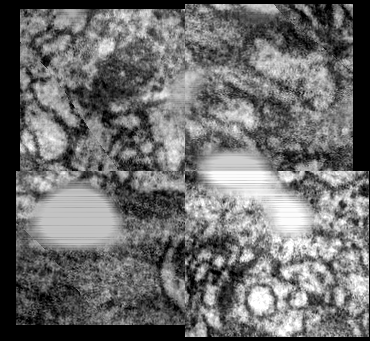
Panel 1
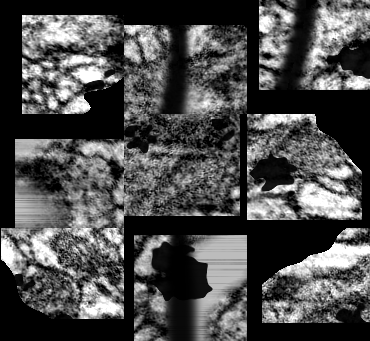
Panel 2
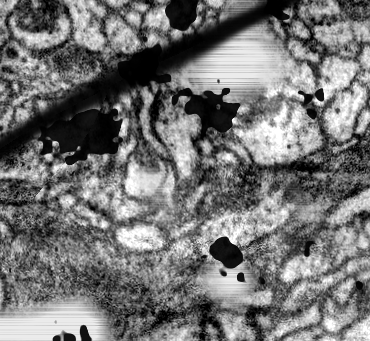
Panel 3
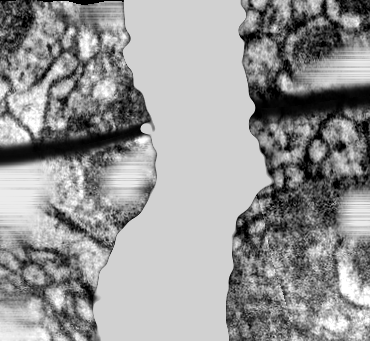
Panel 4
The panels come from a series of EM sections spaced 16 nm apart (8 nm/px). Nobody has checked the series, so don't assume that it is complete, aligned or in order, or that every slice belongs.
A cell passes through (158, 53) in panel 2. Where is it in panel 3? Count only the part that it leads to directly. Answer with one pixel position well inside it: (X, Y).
(234, 327)

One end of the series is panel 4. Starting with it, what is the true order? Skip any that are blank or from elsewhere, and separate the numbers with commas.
4, 3, 1, 2

